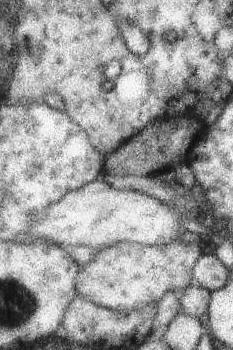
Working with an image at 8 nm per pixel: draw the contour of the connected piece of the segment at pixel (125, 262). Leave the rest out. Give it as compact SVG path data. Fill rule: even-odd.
M176 239L174 243L160 245L140 245L140 243L118 243L104 248L90 261L78 275L78 291L86 299L92 299L104 307L116 310L132 310L146 305L148 299L162 299L168 291L178 291L180 298L196 283L195 269L204 257L204 243L184 243Z

